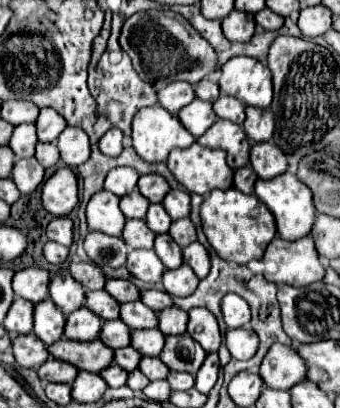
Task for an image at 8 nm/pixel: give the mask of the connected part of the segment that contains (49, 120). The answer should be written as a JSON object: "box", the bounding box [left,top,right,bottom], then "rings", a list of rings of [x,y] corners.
{"box":[37,109,67,143],"rings":[[[41,109],[39,117],[37,117],[37,133],[39,133],[39,141],[49,141],[55,143],[59,133],[67,127],[67,121],[55,111],[55,109]]]}

